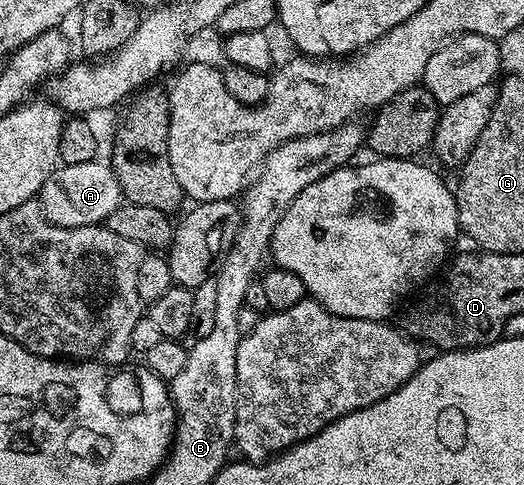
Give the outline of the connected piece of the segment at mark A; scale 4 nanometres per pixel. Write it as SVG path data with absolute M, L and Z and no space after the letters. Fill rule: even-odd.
M95 159L79 165L63 164L43 183L38 202L52 224L60 228L80 228L103 224L123 202L121 186L109 162Z

